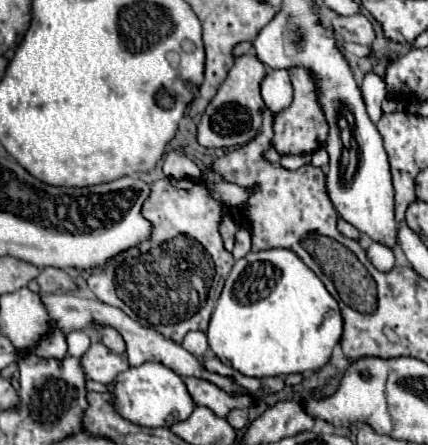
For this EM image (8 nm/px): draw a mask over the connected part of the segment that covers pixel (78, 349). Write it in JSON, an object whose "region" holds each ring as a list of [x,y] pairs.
{"region":[[[72,331],[68,335],[68,353],[72,357],[82,357],[90,349],[90,337],[84,331]]]}

